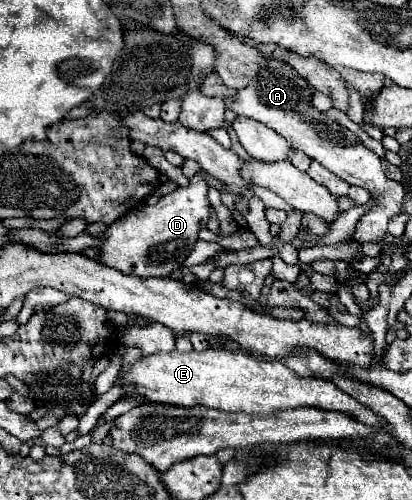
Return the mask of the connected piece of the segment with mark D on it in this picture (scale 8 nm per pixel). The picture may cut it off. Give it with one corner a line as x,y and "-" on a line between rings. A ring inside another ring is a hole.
201,173
189,179
187,187
163,195
155,205
127,213
111,223
105,231
105,243
101,243
101,263
121,273
139,277
167,277
173,269
181,267
199,239
199,231
207,227
211,205
207,199
207,181

